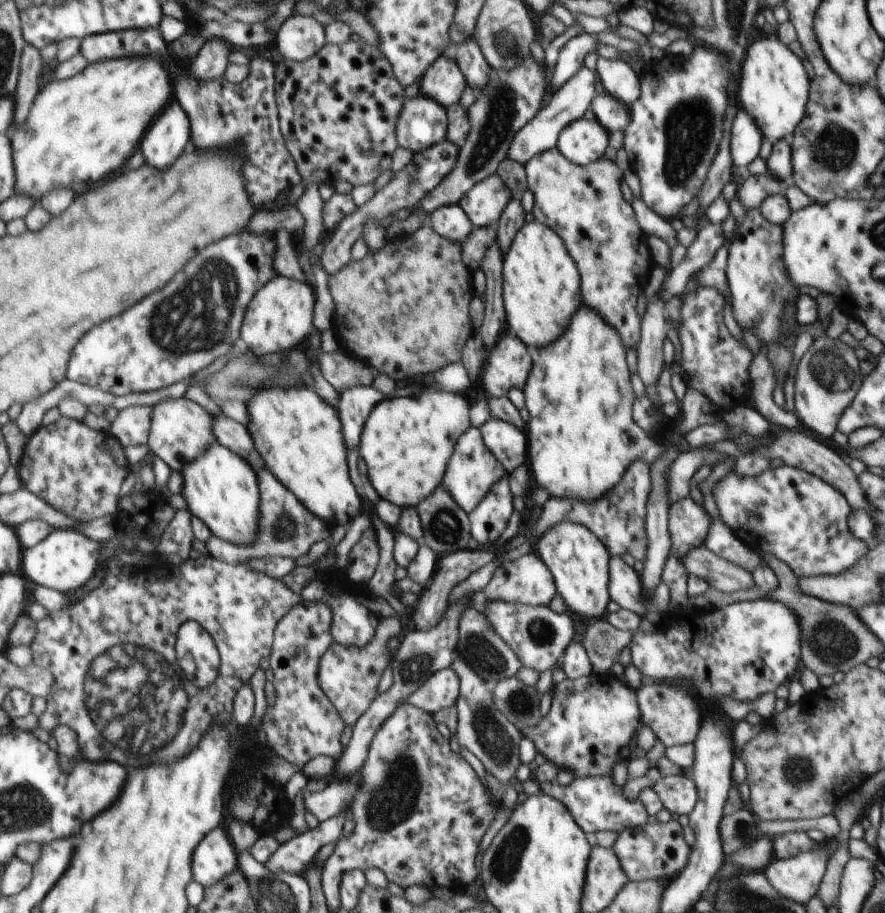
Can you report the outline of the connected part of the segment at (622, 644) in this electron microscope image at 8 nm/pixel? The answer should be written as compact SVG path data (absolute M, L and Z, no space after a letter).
M605 618L598 619L586 629L581 641L596 673L606 674L618 661L619 653L628 647L635 631L624 632Z

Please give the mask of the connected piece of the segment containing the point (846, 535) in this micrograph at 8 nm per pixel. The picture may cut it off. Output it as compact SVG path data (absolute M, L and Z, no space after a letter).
M788 465L774 470L765 470L755 477L739 477L728 473L718 481L713 494L719 508L722 522L726 523L746 544L756 552L771 552L794 571L797 578L816 575L836 575L852 569L865 556L869 547L858 540L850 530L849 514L854 508L846 497L819 476Z

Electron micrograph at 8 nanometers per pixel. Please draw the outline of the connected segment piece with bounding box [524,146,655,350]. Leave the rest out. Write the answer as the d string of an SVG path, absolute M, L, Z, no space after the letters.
M557 146L533 156L524 168L527 174L526 184L533 194L532 213L535 220L557 232L564 241L581 276L583 302L618 331L626 350L636 350L640 342L642 320L636 311L636 304L655 263L647 243L648 238L638 224L634 209L622 196L620 184L624 171L606 156L586 166L574 164Z

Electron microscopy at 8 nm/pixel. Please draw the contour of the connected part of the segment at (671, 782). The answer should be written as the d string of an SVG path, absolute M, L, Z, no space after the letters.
M690 775L663 776L655 782L653 789L664 808L672 814L689 816L698 800L697 786Z

